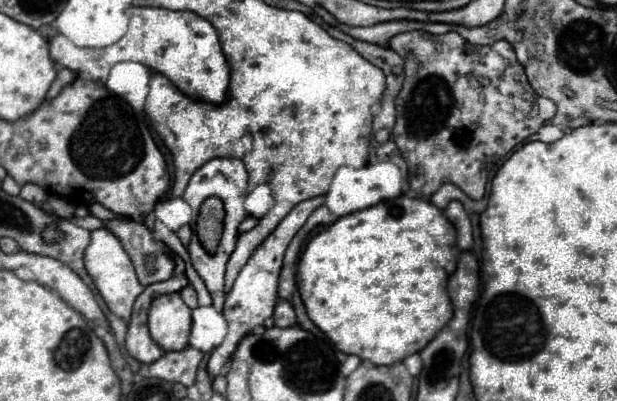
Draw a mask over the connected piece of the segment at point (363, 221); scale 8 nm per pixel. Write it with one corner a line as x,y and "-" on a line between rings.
398,196
372,208
342,216
314,236
300,255
296,274
298,290
310,320
336,344
340,352
354,354
360,360
370,360
376,366
396,364
406,356
420,352
452,318
446,280
456,268
458,252
456,230
434,204

